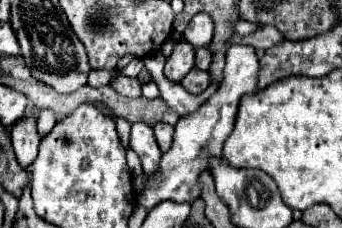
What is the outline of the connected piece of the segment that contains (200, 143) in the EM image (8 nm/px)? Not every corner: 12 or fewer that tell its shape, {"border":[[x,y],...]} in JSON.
{"border":[[231,45],[219,89],[177,121],[137,203],[192,204],[223,159],[239,101],[257,91],[255,49]]}

